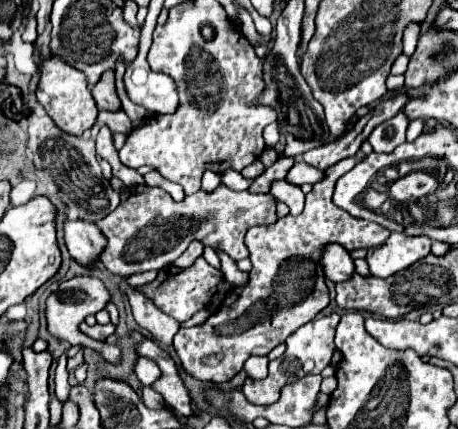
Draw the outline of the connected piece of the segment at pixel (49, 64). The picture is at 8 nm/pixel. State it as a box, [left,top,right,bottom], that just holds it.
[37,58,97,136]

